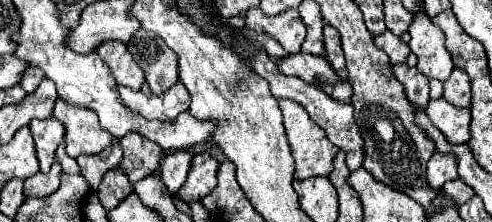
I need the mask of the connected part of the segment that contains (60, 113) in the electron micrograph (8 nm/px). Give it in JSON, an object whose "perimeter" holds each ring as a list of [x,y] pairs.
{"perimeter":[[[61,97],[55,103],[53,115],[65,125],[65,143],[67,155],[95,155],[113,143],[111,133],[101,129],[95,111],[67,105]]]}

